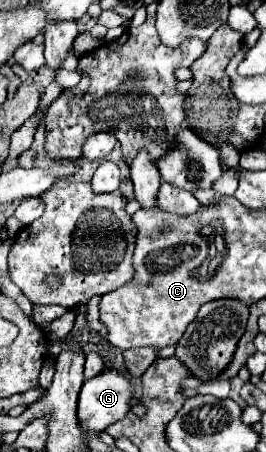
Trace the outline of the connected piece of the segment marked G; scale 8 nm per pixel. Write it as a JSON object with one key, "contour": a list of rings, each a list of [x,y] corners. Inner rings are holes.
{"contour":[[[104,370],[92,380],[86,380],[78,396],[78,422],[84,432],[104,432],[112,422],[128,414],[132,384],[126,374]]]}

